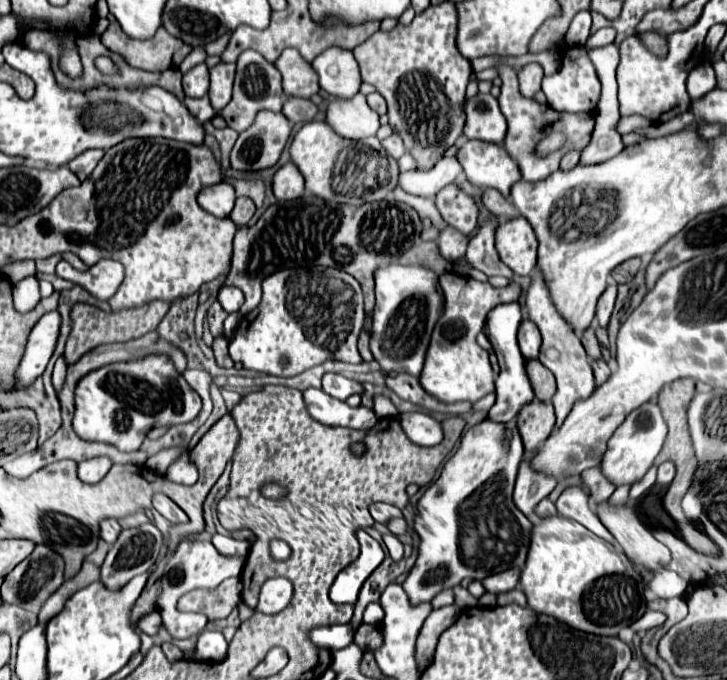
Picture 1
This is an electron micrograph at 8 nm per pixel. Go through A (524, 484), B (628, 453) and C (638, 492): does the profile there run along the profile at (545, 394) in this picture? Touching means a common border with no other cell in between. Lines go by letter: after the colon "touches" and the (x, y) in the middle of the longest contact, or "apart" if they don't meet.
A: apart
B: apart
C: apart

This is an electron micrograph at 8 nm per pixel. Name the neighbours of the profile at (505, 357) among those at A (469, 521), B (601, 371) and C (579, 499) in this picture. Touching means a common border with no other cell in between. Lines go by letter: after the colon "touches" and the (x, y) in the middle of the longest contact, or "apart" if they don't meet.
A: touches (499, 422)
B: apart
C: apart

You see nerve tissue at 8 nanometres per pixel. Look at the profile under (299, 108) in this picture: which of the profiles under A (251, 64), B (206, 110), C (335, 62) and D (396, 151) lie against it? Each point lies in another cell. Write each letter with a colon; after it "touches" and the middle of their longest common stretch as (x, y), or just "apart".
A: touches (282, 102)
B: apart
C: apart
D: apart

